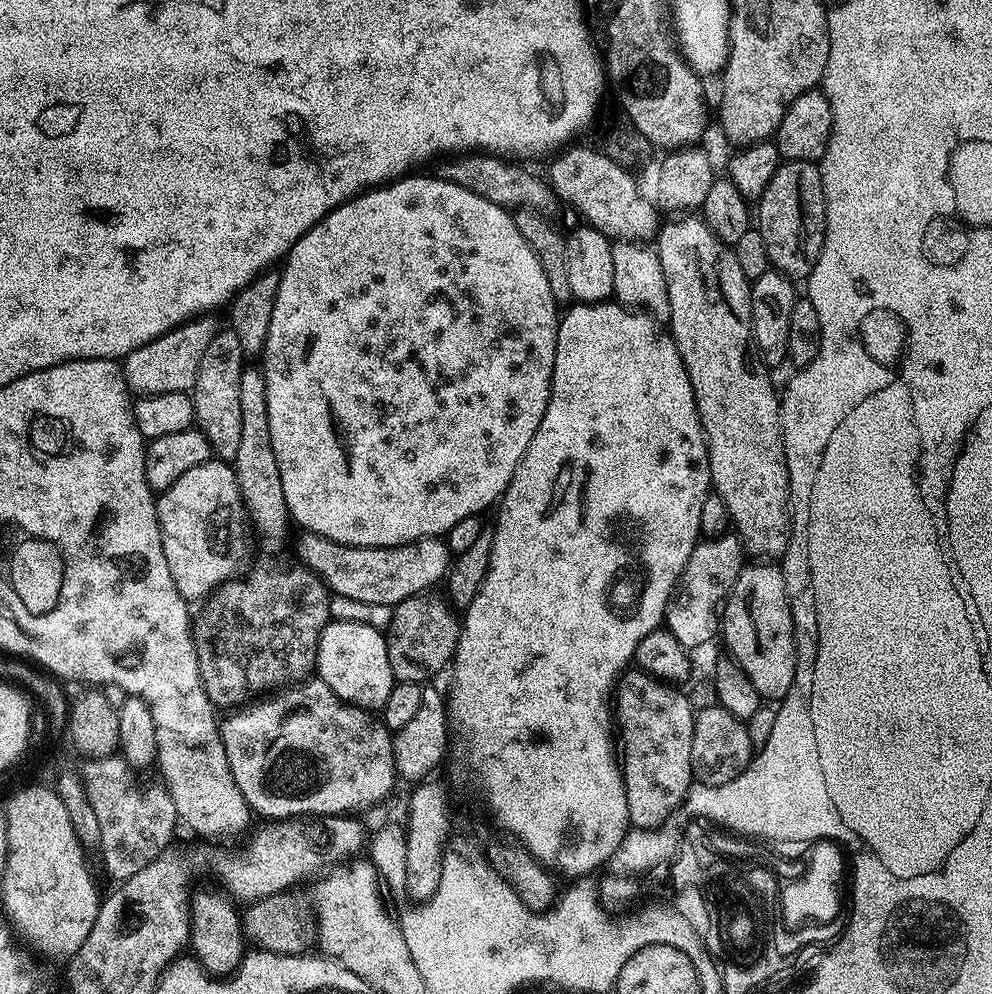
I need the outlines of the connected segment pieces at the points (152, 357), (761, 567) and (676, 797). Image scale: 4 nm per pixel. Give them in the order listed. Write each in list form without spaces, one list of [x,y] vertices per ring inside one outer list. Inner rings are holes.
[[[205,314],[190,319],[123,357],[122,367],[129,389],[133,393],[149,396],[171,392],[191,393],[192,387],[196,385],[198,370],[202,366],[202,356],[206,354],[206,346],[214,342],[218,331],[214,317],[215,315]]]
[[[752,562],[738,574],[732,593],[722,608],[722,644],[727,655],[735,660],[744,671],[746,678],[754,682],[754,690],[765,701],[779,702],[790,690],[796,673],[796,627],[792,621],[792,607],[788,601],[788,591],[784,573],[772,562]]]
[[[636,668],[625,671],[614,688],[614,724],[622,742],[621,774],[628,821],[635,829],[655,829],[663,824],[683,803],[694,782],[691,756],[695,712],[686,692],[676,688]]]

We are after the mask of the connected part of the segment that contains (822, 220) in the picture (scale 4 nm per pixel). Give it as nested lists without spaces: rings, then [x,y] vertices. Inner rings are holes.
[[[810,160],[781,163],[758,201],[758,227],[775,271],[783,272],[796,282],[811,277],[814,262],[818,262],[818,254],[824,245],[827,201],[822,190],[819,163]]]

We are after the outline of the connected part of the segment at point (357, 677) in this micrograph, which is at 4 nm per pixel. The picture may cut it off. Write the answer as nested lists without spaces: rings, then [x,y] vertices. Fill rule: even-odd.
[[[332,620],[326,625],[318,642],[315,671],[338,698],[355,708],[383,709],[394,683],[385,633],[374,626],[362,626],[362,622]]]

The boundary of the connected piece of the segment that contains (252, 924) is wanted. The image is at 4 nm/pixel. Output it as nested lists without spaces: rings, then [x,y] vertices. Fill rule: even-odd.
[[[289,890],[270,894],[261,900],[251,901],[247,905],[248,913],[242,916],[245,937],[252,940],[257,949],[277,952],[287,956],[302,956],[311,953],[318,944],[318,908],[306,893],[301,890]]]

